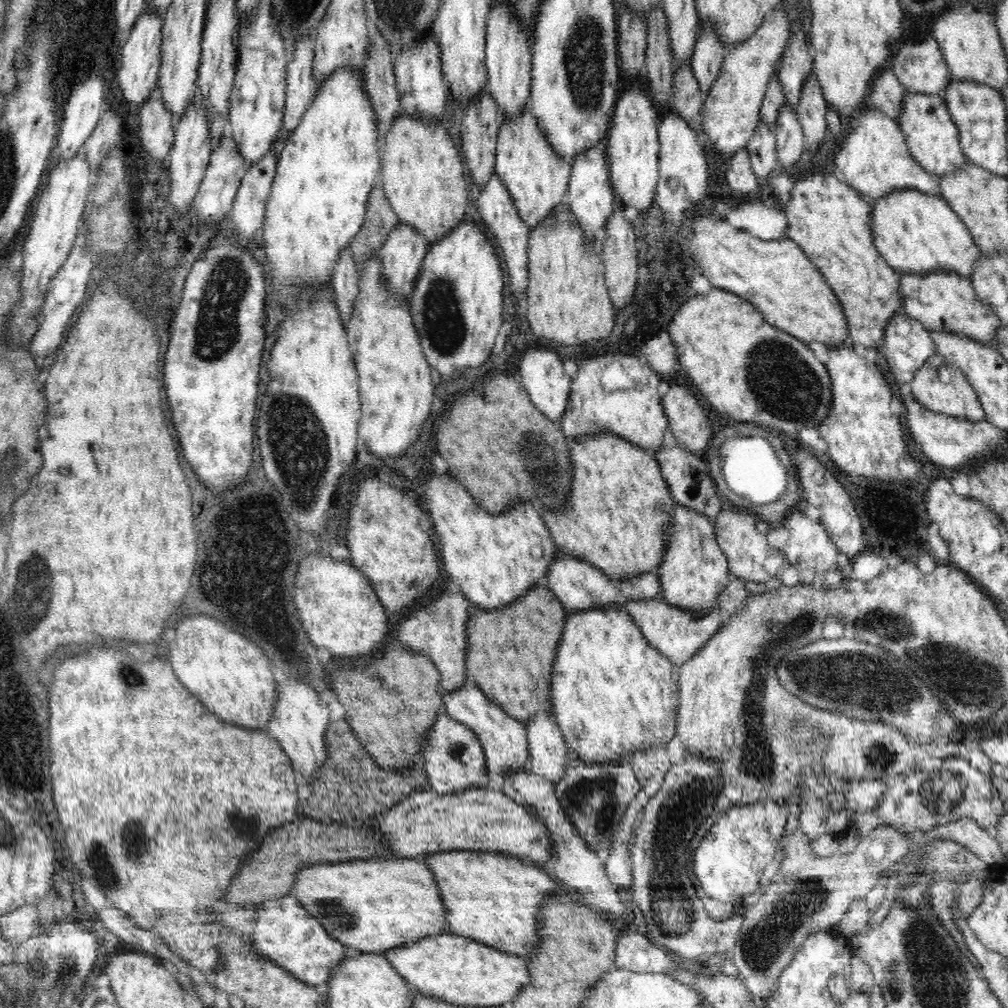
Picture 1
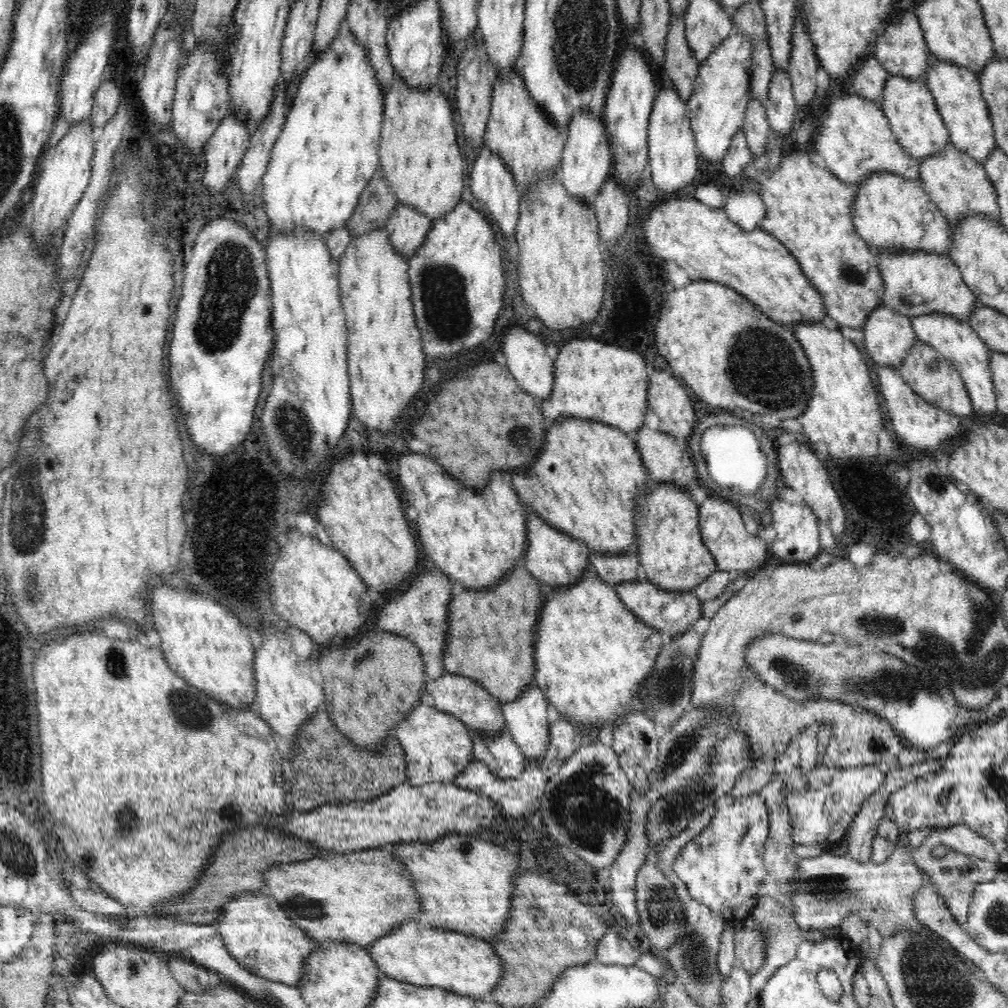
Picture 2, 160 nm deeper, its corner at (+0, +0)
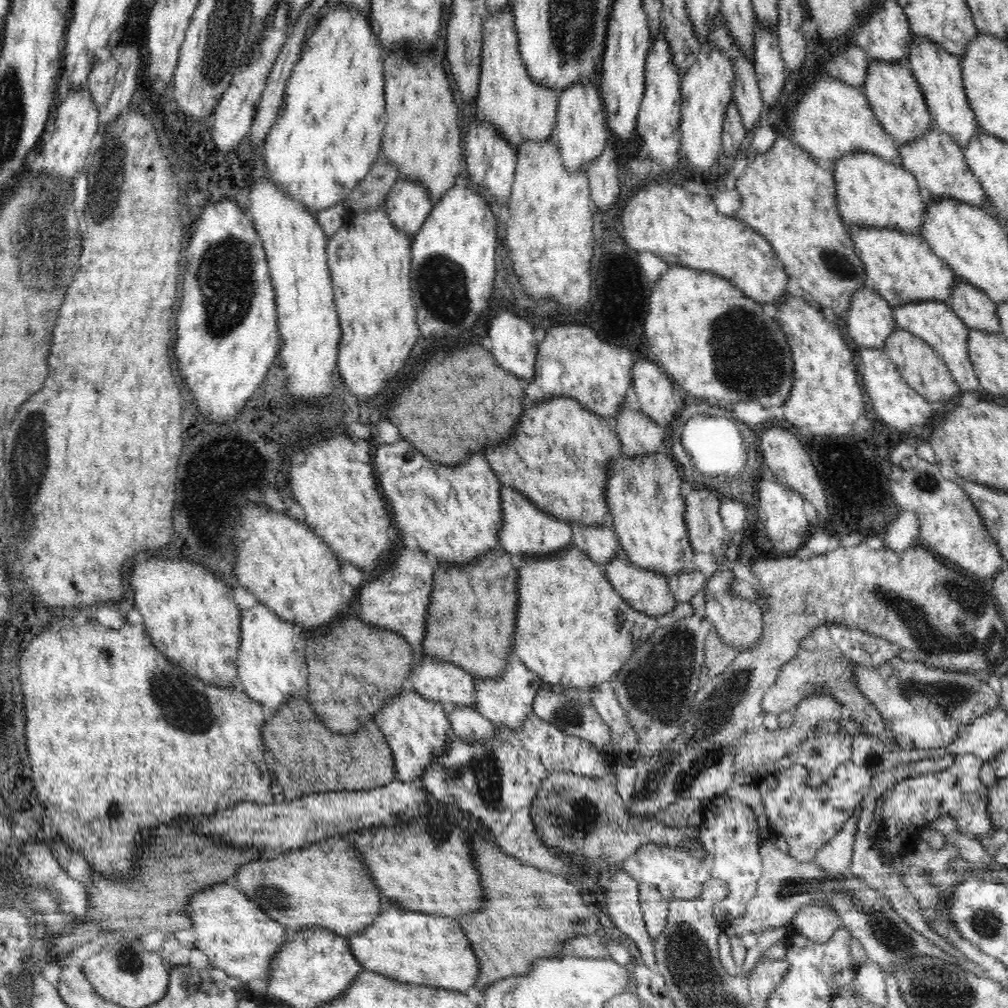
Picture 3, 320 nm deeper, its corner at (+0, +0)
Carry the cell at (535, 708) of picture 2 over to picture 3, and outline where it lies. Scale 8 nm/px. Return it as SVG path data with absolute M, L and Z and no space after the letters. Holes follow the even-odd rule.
M516 656L507 658L507 665L501 675L484 678L475 677L476 710L495 726L504 726L510 730L520 730L528 718L534 714L534 699L538 689L544 685L540 676L528 670L528 667Z

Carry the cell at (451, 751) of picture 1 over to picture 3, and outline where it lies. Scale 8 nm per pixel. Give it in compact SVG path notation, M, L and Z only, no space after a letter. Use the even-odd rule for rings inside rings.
M410 689L400 693L396 698L388 699L388 702L374 714L374 721L393 752L395 780L406 783L415 778L422 780L424 770L432 764L434 757L441 755L448 742L452 742L454 735L446 707L428 701L428 698Z

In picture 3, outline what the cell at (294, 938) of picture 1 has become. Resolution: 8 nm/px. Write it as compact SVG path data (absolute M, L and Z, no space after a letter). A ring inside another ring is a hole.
M216 883L204 887L201 891L195 892L185 910L191 918L193 931L196 933L196 947L208 956L208 964L214 968L220 968L228 976L236 976L243 984L250 980L255 982L268 982L269 970L275 952L287 941L288 928L275 920L272 920L258 904L240 892L232 883Z

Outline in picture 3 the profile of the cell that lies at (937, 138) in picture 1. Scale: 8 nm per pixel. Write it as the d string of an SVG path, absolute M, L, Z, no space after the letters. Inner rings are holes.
M904 57L896 62L877 61L876 59L868 61L862 91L883 129L896 144L903 145L914 141L921 138L928 129L935 128L925 96L918 81L914 78L908 58Z

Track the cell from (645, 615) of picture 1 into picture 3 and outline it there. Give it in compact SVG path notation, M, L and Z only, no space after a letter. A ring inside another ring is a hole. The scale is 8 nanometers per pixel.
M626 555L614 557L604 567L606 578L616 589L616 592L632 607L648 616L658 617L669 612L678 604L675 596L668 588L668 581L665 576L656 571L642 569L634 564Z

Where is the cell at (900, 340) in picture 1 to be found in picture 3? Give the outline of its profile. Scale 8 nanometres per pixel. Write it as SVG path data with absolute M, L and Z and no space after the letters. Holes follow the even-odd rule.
M871 285L854 290L846 314L848 334L862 347L882 349L888 335L898 326L892 309Z

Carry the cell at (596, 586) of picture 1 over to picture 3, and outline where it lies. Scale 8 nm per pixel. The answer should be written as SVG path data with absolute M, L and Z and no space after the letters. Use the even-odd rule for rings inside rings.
M502 485L500 498L504 522L499 528L499 544L516 560L526 555L551 555L559 550L567 549L568 545L573 546L571 525L546 514L520 491Z

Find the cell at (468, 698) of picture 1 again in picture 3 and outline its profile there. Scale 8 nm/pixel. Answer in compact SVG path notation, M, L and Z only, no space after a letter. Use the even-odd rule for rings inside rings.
M424 656L411 666L407 684L434 704L476 708L475 677L454 663Z

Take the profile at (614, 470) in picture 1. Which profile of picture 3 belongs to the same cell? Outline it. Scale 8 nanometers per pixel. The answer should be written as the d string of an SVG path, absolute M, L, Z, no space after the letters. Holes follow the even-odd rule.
M558 397L530 404L524 402L521 417L509 439L500 443L498 447L487 446L483 455L502 485L520 491L546 514L564 520L569 525L578 522L611 526L612 517L605 499L607 466L613 458L624 455L621 442L611 421L584 408L576 399Z

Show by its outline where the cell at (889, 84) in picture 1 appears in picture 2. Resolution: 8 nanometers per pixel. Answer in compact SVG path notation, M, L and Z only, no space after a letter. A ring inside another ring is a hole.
M872 54L866 55L855 71L843 80L847 92L878 102L882 98L886 77L890 73Z

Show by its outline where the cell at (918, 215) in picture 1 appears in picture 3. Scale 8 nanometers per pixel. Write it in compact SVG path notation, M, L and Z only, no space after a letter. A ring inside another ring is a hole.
M852 153L837 158L830 167L835 178L837 207L844 224L922 234L926 200L914 175L902 165L872 153Z

